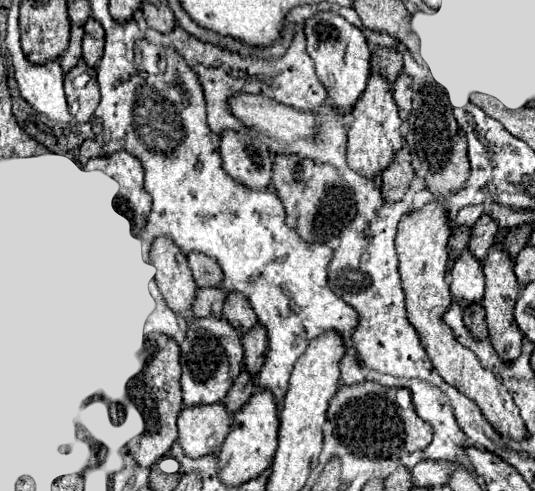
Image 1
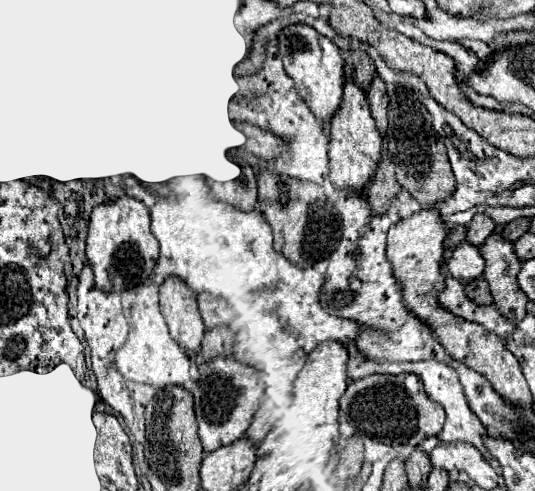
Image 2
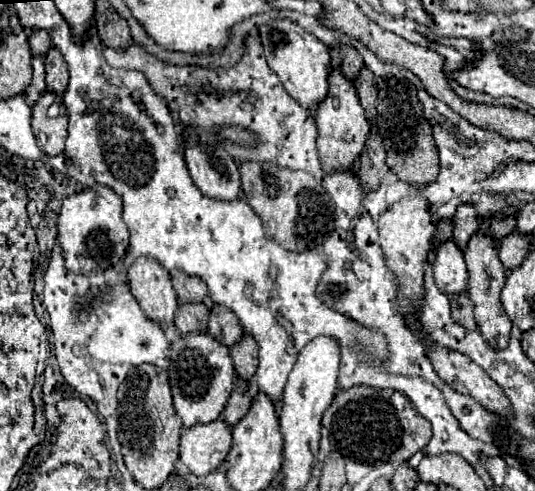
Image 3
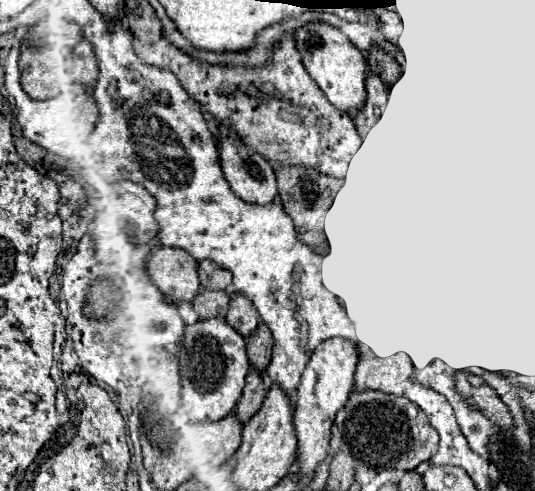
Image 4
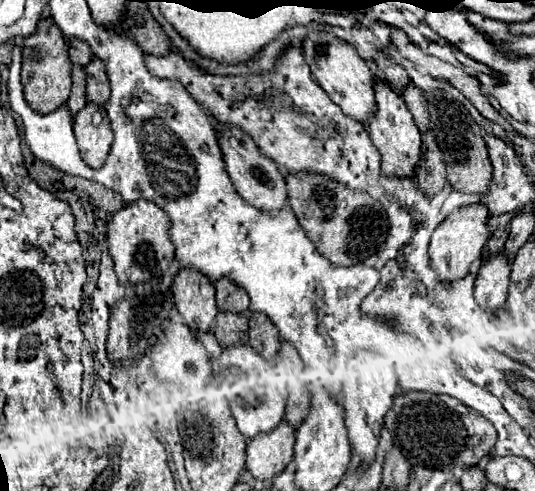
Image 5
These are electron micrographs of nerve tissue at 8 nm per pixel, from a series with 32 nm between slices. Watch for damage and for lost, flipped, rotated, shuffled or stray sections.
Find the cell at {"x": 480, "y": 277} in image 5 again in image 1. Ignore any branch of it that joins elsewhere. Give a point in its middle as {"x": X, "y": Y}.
{"x": 468, "y": 278}

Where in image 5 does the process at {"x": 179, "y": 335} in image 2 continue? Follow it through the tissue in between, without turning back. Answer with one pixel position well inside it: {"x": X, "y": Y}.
{"x": 195, "y": 297}

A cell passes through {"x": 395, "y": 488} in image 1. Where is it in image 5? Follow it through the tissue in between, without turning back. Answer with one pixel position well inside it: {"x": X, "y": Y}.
{"x": 474, "y": 481}

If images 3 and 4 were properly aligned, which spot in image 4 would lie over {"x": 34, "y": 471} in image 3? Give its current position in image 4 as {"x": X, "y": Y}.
{"x": 57, "y": 448}

